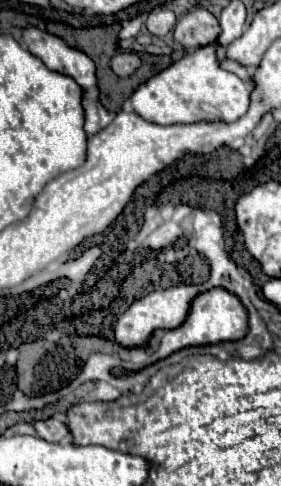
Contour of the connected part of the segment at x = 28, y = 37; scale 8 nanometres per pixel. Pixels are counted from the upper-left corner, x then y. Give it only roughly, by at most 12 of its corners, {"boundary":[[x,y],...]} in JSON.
{"boundary":[[28,25],[22,39],[48,69],[84,89],[88,135],[100,131],[94,61]]}

